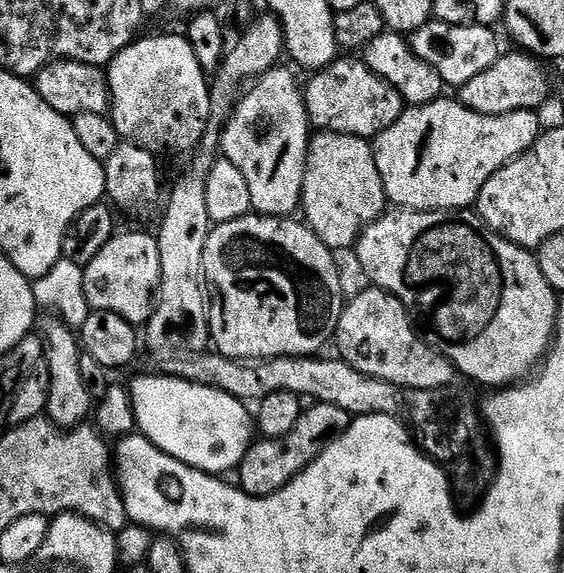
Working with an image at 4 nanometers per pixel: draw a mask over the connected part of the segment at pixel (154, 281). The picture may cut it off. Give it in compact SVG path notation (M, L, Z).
M117 231L84 270L85 296L97 312L109 312L137 326L147 325L158 299L162 254L160 241L148 232Z

